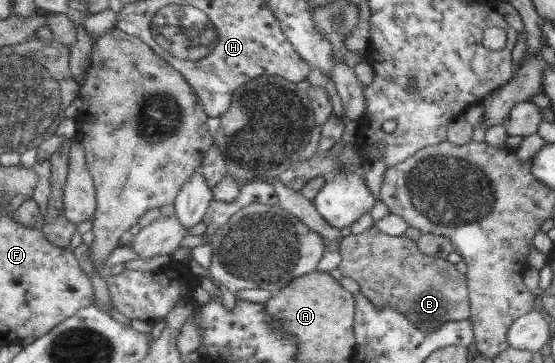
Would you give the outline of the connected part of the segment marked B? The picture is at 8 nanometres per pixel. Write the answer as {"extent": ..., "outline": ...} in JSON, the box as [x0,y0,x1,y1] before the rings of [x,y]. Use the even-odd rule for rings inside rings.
{"extent":[337,224,470,333],"outline":[[[373,224],[362,234],[343,238],[339,253],[341,263],[337,268],[342,276],[358,282],[361,293],[374,306],[398,310],[425,333],[439,329],[446,322],[464,321],[470,317],[467,276],[458,272],[447,259],[422,254],[417,242],[405,235],[388,236]]]}

